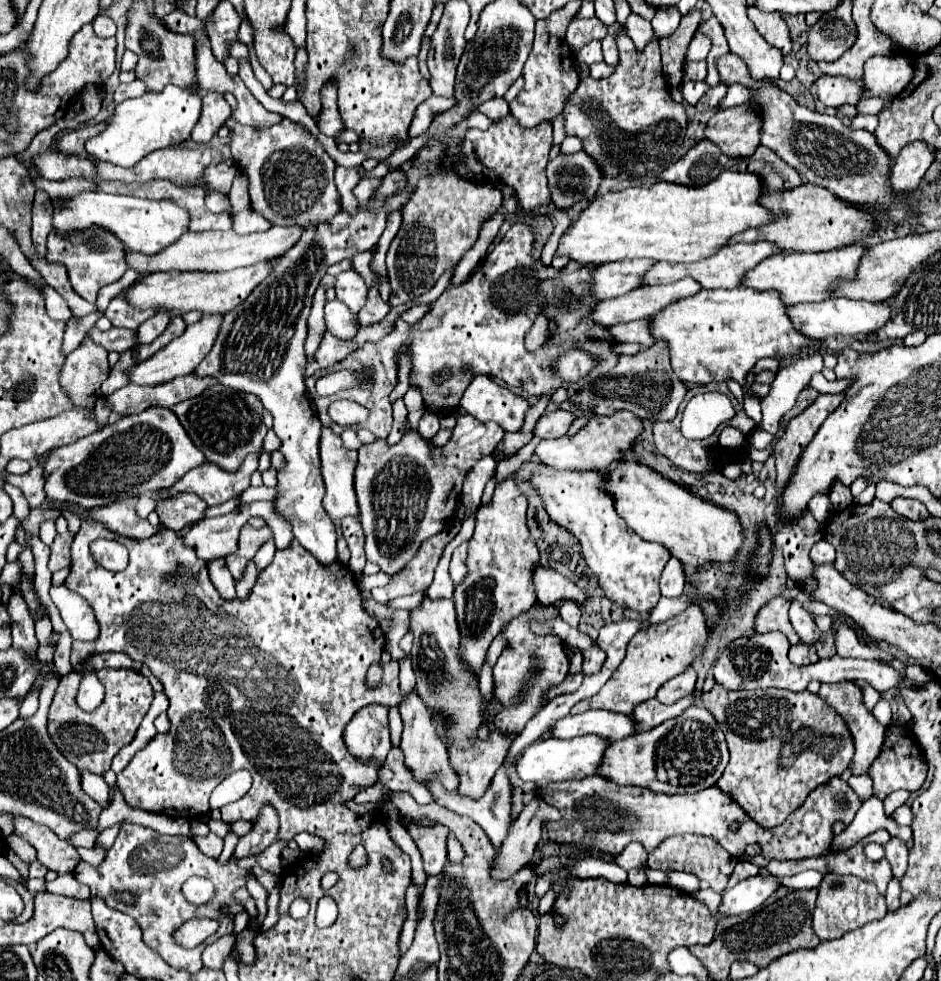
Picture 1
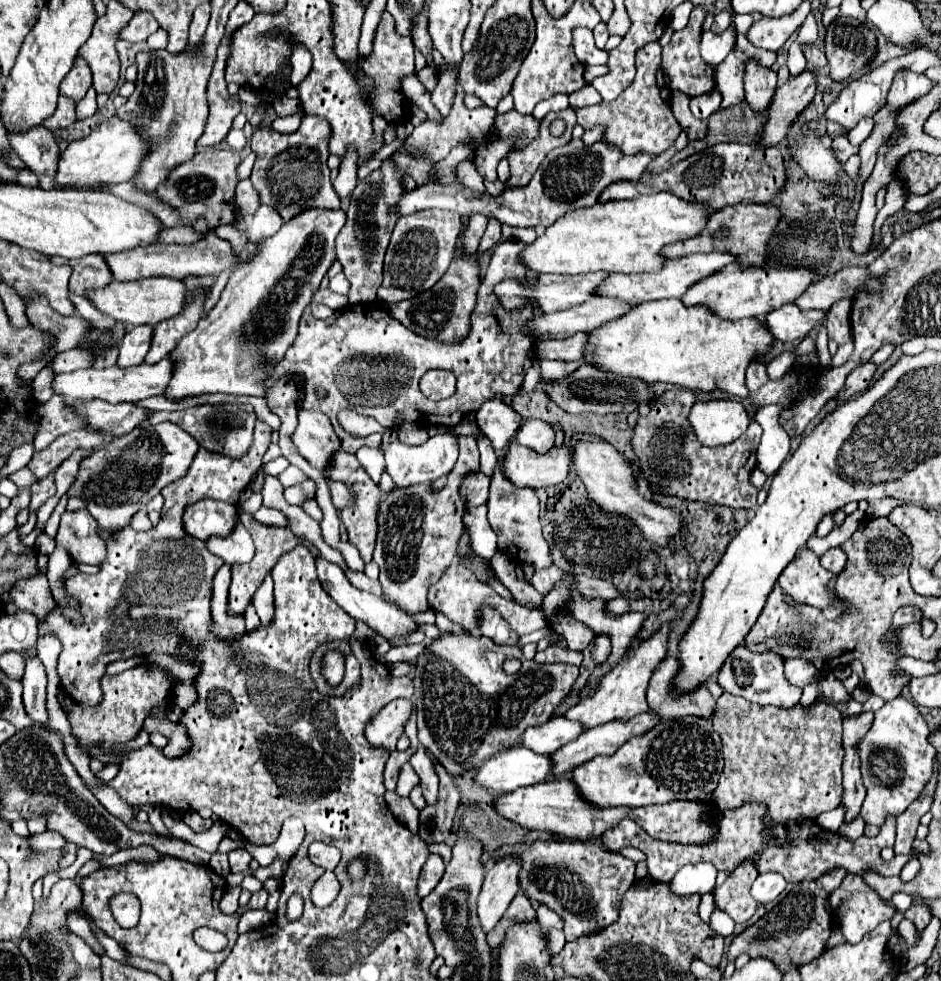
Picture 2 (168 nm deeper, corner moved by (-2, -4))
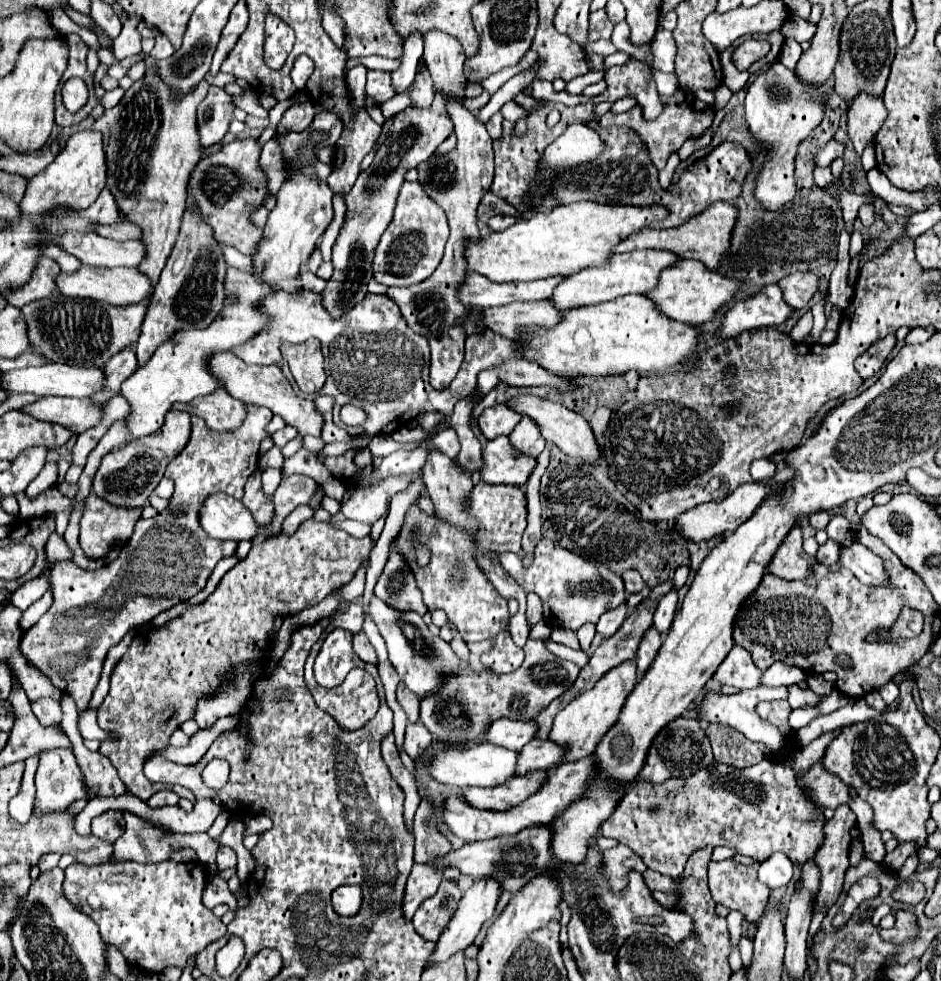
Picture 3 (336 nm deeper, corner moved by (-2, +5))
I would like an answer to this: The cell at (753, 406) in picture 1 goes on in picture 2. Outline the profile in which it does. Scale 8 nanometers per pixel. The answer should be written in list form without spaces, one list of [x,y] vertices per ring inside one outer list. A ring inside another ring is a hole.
[[[669,298],[669,300],[643,302],[635,306],[629,314],[589,332],[589,346],[585,350],[585,356],[599,370],[613,372],[619,376],[643,378],[647,382],[667,382],[687,390],[703,390],[703,392],[713,392],[715,388],[721,388],[729,394],[747,398],[749,396],[745,384],[747,366],[753,360],[767,356],[773,350],[775,342],[777,338],[769,334],[765,322],[757,318],[741,318],[737,322],[725,322],[725,318],[717,318],[713,310],[705,310],[705,306],[685,306],[677,298]]]

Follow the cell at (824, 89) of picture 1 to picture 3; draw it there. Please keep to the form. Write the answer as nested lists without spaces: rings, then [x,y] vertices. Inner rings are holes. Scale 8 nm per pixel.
[[[861,93],[855,97],[853,105],[847,111],[849,117],[849,135],[855,145],[855,153],[861,157],[867,145],[873,145],[873,137],[881,123],[885,123],[887,109],[879,97],[871,97]]]

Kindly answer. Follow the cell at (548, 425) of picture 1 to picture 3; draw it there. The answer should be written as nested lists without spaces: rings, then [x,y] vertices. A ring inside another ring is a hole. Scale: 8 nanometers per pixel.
[[[523,417],[519,421],[519,425],[511,431],[509,435],[509,443],[513,445],[513,449],[517,449],[521,455],[531,455],[531,457],[539,457],[541,451],[545,449],[545,439],[541,437],[541,431],[537,429],[535,421],[531,421],[529,417]]]

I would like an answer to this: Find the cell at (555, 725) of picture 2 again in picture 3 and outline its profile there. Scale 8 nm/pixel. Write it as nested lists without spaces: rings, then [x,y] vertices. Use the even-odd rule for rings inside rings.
[[[497,719],[493,725],[489,725],[483,743],[499,745],[511,751],[519,751],[525,743],[529,743],[535,737],[537,725],[535,721],[511,721],[511,719]]]

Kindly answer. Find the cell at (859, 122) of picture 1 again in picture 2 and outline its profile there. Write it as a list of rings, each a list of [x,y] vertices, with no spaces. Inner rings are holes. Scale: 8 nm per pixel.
[[[847,134],[837,136],[837,138],[833,140],[833,148],[837,150],[837,154],[839,154],[839,160],[841,160],[841,162],[845,162],[849,156],[853,156],[853,154],[857,154],[857,152],[859,152],[859,146],[853,146],[853,144],[849,142]]]

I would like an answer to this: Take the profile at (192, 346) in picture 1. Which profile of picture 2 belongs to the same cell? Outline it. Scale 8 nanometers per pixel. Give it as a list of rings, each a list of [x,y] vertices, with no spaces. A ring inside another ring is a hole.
[[[167,354],[161,362],[149,366],[149,364],[141,364],[141,366],[131,366],[121,370],[121,366],[111,366],[105,370],[97,370],[97,368],[85,368],[85,370],[75,370],[69,374],[57,374],[53,380],[53,390],[69,400],[93,400],[93,398],[101,398],[107,400],[111,404],[117,402],[137,402],[149,396],[157,396],[157,394],[165,394],[169,380],[173,378],[173,370],[175,370],[175,362],[173,356]]]

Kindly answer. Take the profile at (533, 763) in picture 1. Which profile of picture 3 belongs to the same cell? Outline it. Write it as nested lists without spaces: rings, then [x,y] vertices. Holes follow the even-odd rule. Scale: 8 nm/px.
[[[479,743],[473,747],[465,747],[465,749],[457,749],[457,745],[451,745],[451,747],[439,749],[431,757],[429,775],[447,787],[459,787],[459,789],[493,787],[511,779],[515,775],[515,765],[517,765],[517,753],[497,747],[497,745]]]

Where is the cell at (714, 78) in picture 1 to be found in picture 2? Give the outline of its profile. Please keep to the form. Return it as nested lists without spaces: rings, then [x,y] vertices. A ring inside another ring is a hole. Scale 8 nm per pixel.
[[[719,12],[719,14],[715,16],[715,22],[713,22],[711,30],[719,34],[719,32],[727,30],[727,28],[729,28],[729,24],[731,24],[731,14],[729,14],[729,12]]]

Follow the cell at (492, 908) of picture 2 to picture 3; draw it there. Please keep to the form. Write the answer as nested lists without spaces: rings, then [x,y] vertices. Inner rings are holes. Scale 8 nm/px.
[[[479,879],[479,881],[475,881],[473,887],[471,887],[471,889],[463,895],[463,899],[459,901],[457,911],[455,911],[455,915],[451,917],[449,927],[443,929],[439,941],[435,943],[435,951],[431,953],[427,965],[435,965],[435,963],[441,963],[441,961],[447,961],[453,953],[465,951],[465,949],[473,943],[473,939],[477,937],[481,925],[493,917],[493,911],[495,911],[495,905],[497,905],[499,895],[501,895],[501,887],[499,887],[497,881],[493,881],[493,879]]]

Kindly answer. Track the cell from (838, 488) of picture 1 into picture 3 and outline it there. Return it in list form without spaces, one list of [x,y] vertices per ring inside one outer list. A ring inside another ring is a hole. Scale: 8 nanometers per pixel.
[[[841,515],[831,517],[831,521],[829,521],[825,531],[827,531],[829,539],[833,539],[839,547],[849,547],[855,541],[855,533],[851,529],[851,523]]]

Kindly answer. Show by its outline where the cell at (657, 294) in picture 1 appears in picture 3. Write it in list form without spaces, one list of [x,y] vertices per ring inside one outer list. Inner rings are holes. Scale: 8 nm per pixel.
[[[531,301],[531,303],[513,303],[505,307],[481,309],[475,317],[485,325],[485,329],[499,333],[503,337],[515,337],[515,329],[521,325],[541,325],[553,327],[561,319],[563,311],[555,309],[551,301]]]

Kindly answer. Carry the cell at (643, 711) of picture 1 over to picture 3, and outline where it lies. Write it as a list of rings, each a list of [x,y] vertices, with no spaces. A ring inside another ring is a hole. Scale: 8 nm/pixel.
[[[533,739],[525,749],[517,753],[517,775],[525,775],[531,769],[549,769],[563,757],[563,749],[553,741]]]

